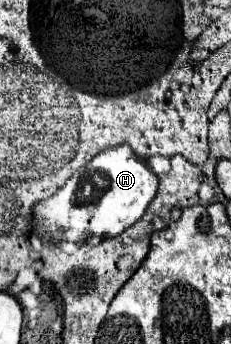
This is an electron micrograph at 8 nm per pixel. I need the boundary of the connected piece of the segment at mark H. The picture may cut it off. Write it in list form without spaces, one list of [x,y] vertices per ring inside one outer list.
[[[130,145],[104,149],[82,171],[76,171],[56,195],[34,207],[32,229],[38,231],[42,239],[54,237],[56,241],[74,243],[90,237],[116,237],[140,221],[156,191],[158,177],[146,165],[146,159],[136,155]]]

